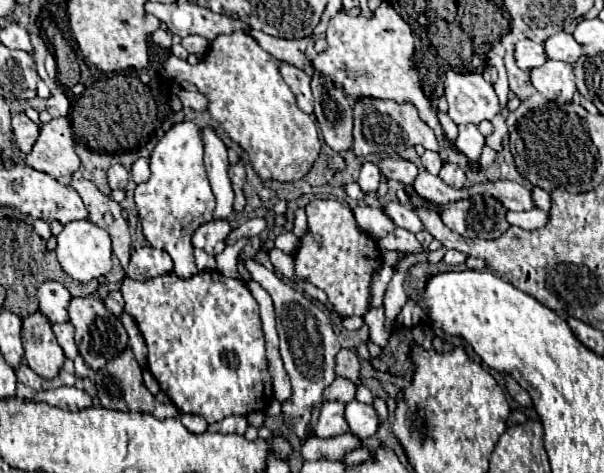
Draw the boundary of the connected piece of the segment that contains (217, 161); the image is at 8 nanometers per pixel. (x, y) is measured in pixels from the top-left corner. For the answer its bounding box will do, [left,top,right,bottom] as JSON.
[202,126,234,220]

